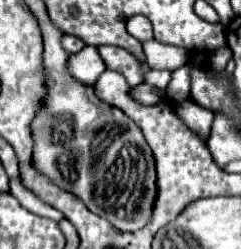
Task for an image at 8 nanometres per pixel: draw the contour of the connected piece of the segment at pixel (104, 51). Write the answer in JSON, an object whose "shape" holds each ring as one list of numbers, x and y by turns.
{"shape":[[101,45,101,47,97,47,97,51,99,51,99,55,103,57,107,69,121,73,121,75,127,79,129,85,139,85,139,83,143,83,143,73,141,73,139,61,137,61,133,55,129,55,125,49]]}

